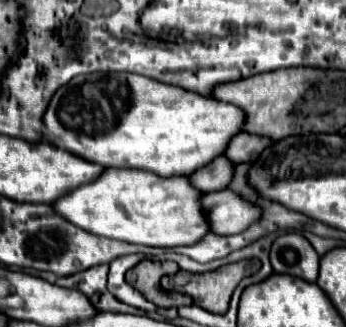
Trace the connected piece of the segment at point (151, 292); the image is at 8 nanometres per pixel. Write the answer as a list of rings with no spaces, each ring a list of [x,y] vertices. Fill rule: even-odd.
[[[143,259],[139,261],[133,269],[127,271],[127,281],[135,289],[143,293],[145,299],[155,303],[157,307],[181,307],[181,305],[191,305],[193,299],[181,293],[165,293],[161,289],[161,277],[163,275],[173,275],[177,273],[179,267],[173,261],[149,261]]]

